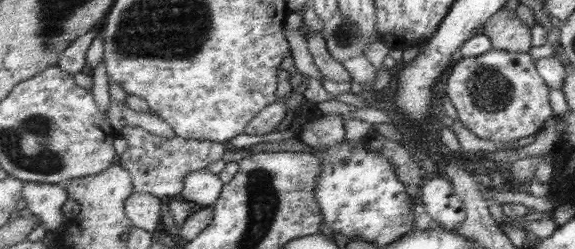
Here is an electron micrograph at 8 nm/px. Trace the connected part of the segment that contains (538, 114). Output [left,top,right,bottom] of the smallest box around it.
[447,48,554,142]

